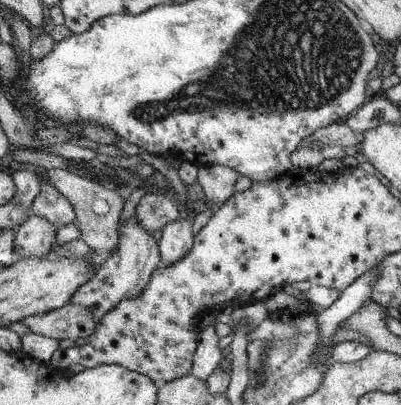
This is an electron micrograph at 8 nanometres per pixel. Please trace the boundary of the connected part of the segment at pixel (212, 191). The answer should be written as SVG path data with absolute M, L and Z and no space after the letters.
M206 165L197 169L196 182L205 194L208 207L219 209L235 192L238 173L224 165Z

